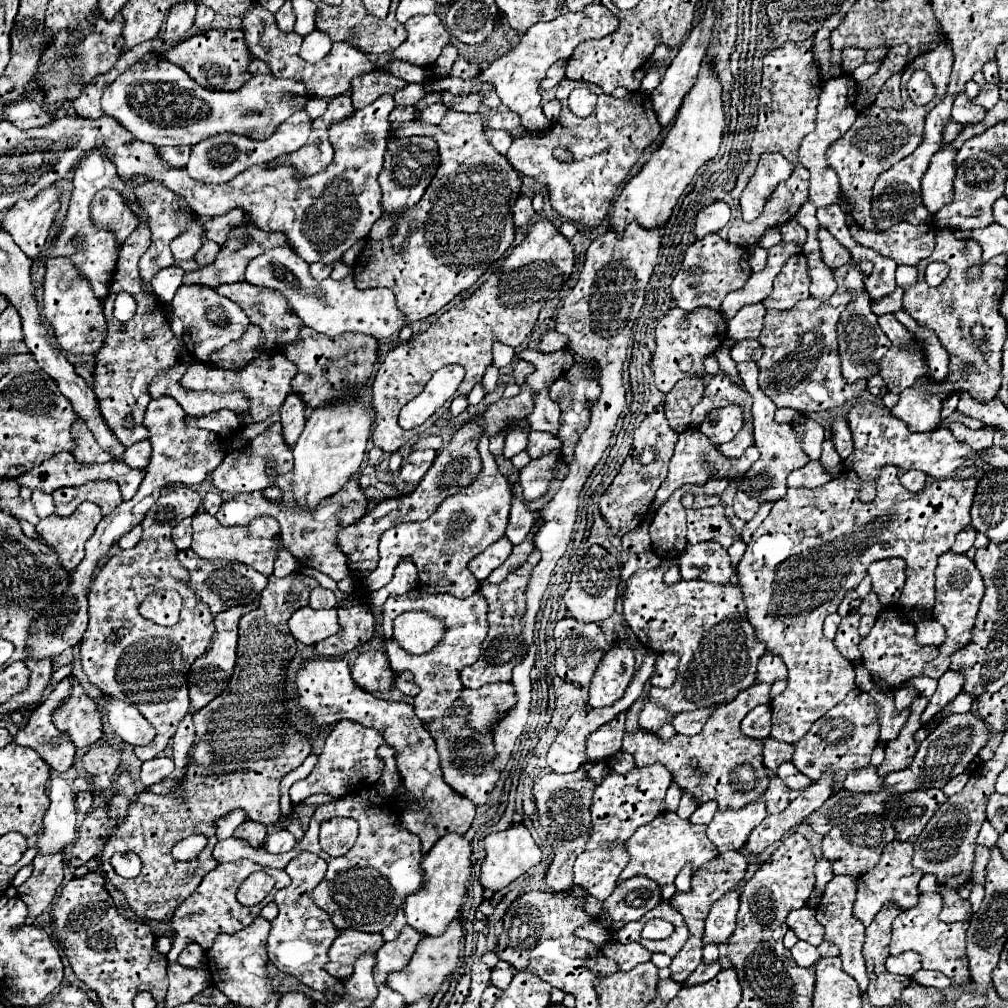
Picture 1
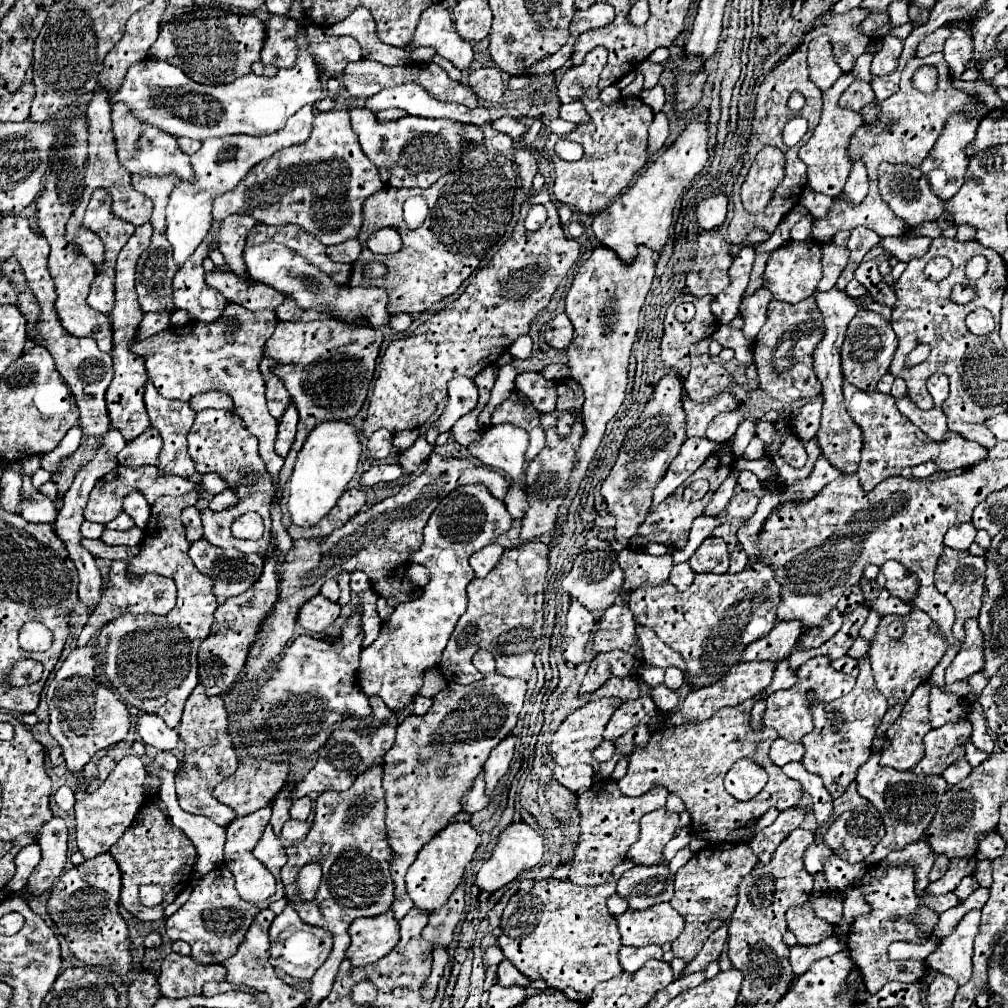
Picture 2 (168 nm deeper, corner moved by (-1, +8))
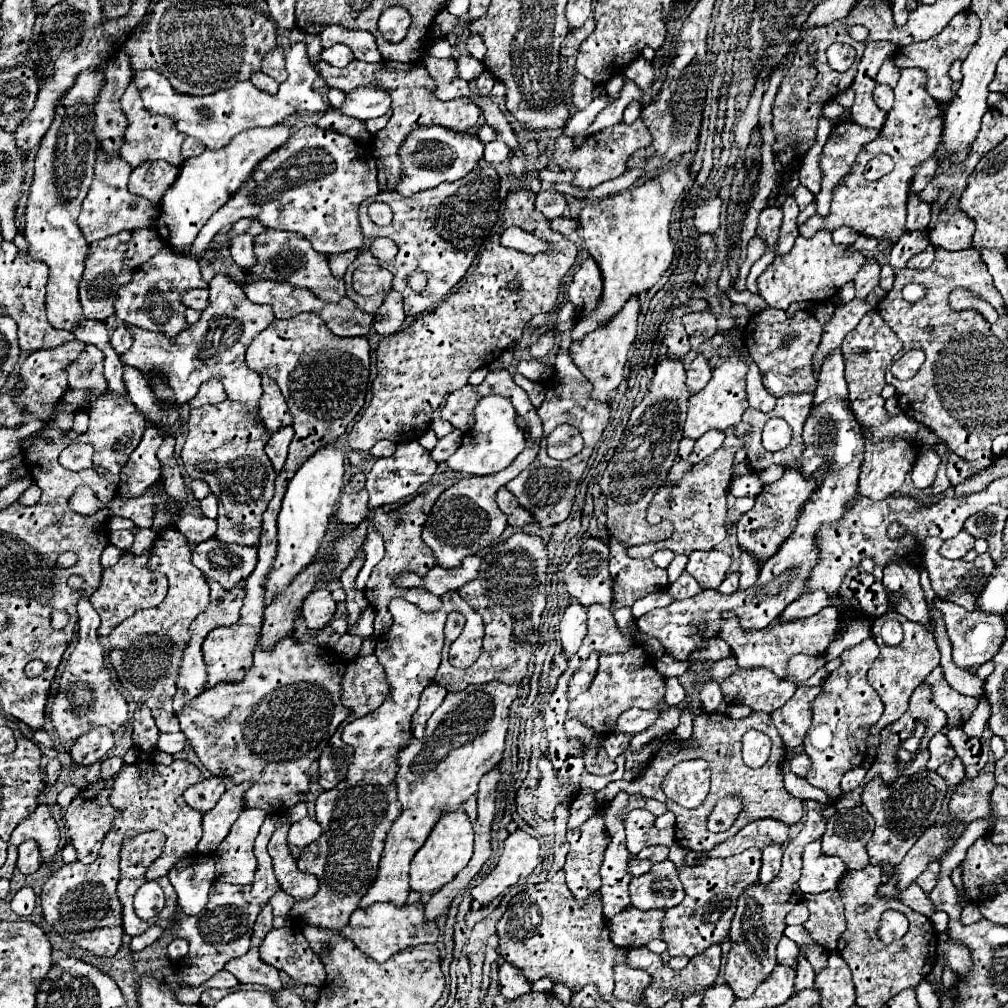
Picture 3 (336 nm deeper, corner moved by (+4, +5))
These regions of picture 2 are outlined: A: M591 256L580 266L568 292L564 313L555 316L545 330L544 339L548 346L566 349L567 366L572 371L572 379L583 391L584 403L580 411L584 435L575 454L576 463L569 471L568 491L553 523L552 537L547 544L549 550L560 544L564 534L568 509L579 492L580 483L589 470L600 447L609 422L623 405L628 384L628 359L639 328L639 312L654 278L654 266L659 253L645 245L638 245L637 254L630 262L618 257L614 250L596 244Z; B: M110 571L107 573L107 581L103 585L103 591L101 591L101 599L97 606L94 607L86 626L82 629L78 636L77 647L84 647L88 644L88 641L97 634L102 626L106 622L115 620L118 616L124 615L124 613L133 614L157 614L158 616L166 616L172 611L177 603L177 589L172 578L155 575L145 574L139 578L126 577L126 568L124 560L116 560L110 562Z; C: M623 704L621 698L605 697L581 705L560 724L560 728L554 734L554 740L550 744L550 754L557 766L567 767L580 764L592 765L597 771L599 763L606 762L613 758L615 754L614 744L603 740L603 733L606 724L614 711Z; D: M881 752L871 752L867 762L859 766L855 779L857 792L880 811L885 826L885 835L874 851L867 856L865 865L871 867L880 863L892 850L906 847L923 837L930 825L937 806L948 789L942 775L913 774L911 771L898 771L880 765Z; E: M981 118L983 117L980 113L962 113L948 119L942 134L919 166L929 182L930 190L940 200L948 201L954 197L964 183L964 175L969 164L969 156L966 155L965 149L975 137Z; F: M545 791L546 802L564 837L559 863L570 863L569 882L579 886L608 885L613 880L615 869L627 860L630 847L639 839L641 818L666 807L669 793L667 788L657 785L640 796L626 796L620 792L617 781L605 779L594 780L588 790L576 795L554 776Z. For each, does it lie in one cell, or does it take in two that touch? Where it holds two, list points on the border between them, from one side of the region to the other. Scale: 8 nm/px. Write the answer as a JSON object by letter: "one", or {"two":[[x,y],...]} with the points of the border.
{"A":{"two":[[565,312],[565,315],[572,324],[574,333],[566,349]]},"B":"one","C":{"two":[[603,740],[591,750],[591,756],[598,763]]},"D":"one","E":"one","F":{"two":[[579,795],[577,799],[580,818],[579,835],[570,863]]}}

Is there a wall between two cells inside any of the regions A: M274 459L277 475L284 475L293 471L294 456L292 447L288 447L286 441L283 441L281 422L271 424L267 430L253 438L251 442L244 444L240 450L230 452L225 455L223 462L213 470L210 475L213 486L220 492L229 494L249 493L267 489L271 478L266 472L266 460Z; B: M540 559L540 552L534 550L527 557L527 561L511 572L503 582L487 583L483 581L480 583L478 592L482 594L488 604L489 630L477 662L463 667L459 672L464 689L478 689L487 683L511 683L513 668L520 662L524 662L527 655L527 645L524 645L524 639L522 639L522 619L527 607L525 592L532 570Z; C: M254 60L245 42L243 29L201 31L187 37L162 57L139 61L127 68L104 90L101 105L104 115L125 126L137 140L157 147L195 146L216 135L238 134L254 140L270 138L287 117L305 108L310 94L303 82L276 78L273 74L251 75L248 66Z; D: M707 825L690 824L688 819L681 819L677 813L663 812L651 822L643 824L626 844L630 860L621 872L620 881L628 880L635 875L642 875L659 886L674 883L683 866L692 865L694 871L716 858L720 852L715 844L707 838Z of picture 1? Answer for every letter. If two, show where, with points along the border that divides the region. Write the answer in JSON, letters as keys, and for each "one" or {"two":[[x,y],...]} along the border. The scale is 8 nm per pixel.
{"A":"one","B":"one","C":{"two":[[161,57],[178,65],[190,77],[208,89],[231,91],[243,85],[252,75]]},"D":"one"}

